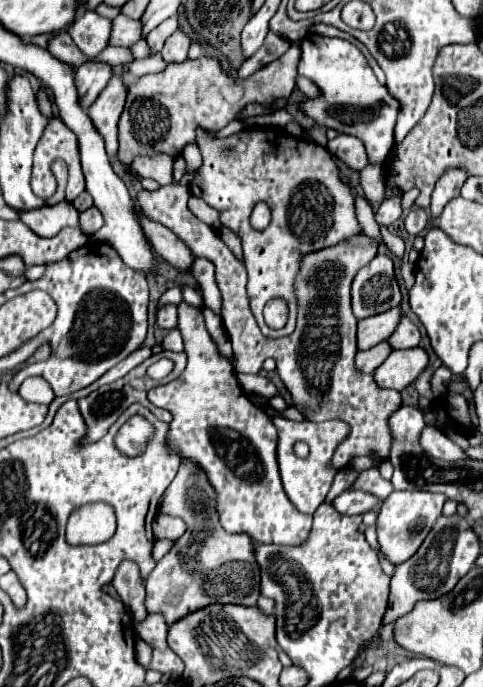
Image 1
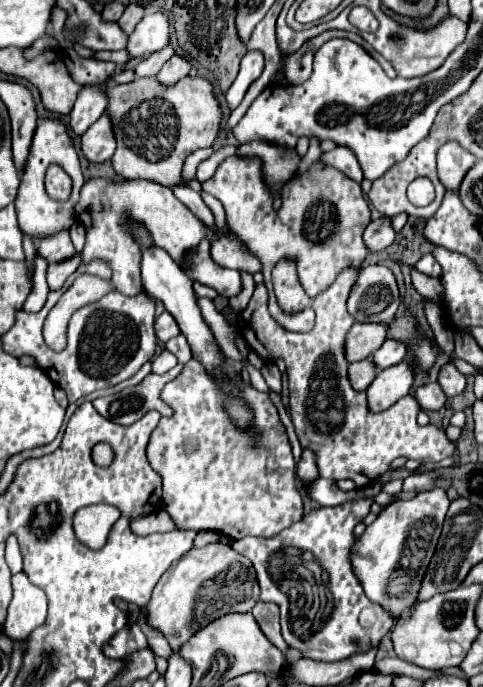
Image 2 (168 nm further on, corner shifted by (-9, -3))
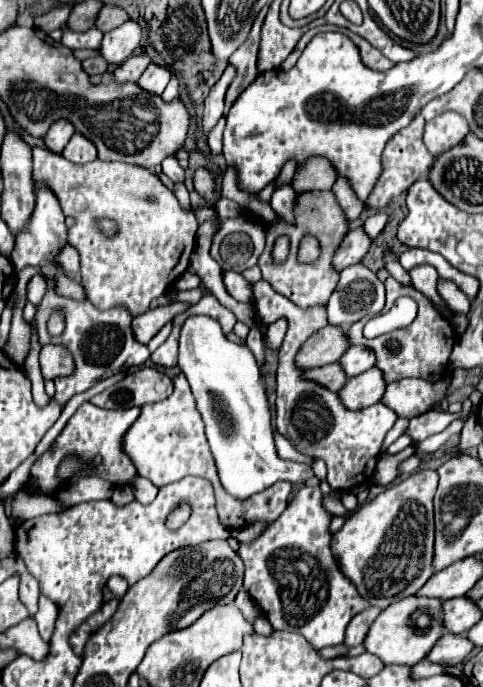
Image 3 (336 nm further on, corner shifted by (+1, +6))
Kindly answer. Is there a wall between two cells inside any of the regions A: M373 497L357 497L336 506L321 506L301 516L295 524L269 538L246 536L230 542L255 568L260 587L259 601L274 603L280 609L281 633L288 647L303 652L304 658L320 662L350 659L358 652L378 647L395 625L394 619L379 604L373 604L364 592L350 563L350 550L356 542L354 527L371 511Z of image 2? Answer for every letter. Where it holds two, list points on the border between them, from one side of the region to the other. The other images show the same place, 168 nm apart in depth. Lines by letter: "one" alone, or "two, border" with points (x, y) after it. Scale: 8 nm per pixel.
A: one

